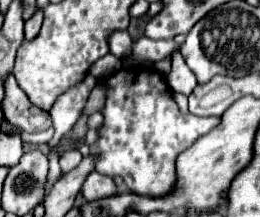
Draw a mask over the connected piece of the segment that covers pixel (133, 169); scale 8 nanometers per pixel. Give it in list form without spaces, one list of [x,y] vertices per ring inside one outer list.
[[[122,68],[106,78],[104,86],[104,122],[98,128],[98,140],[90,144],[90,156],[94,158],[96,170],[106,176],[122,176],[130,192],[144,196],[166,194],[176,180],[174,158],[196,138],[208,134],[220,118],[180,114],[166,76],[162,76],[156,68]]]

